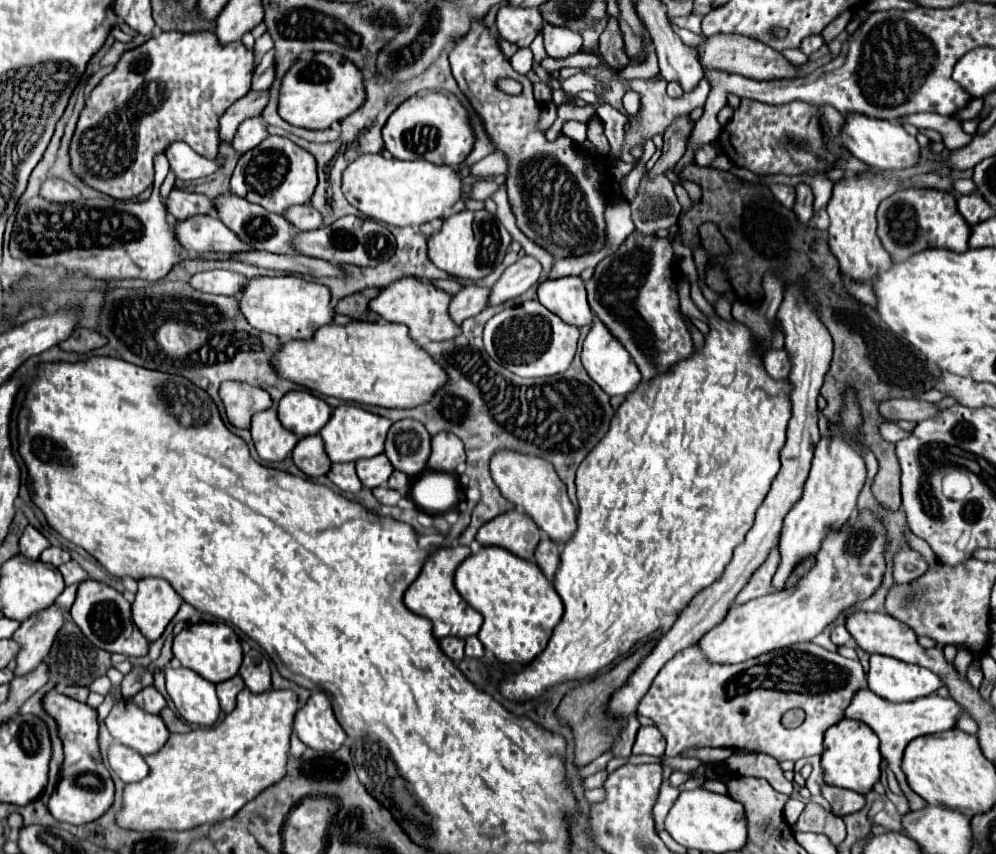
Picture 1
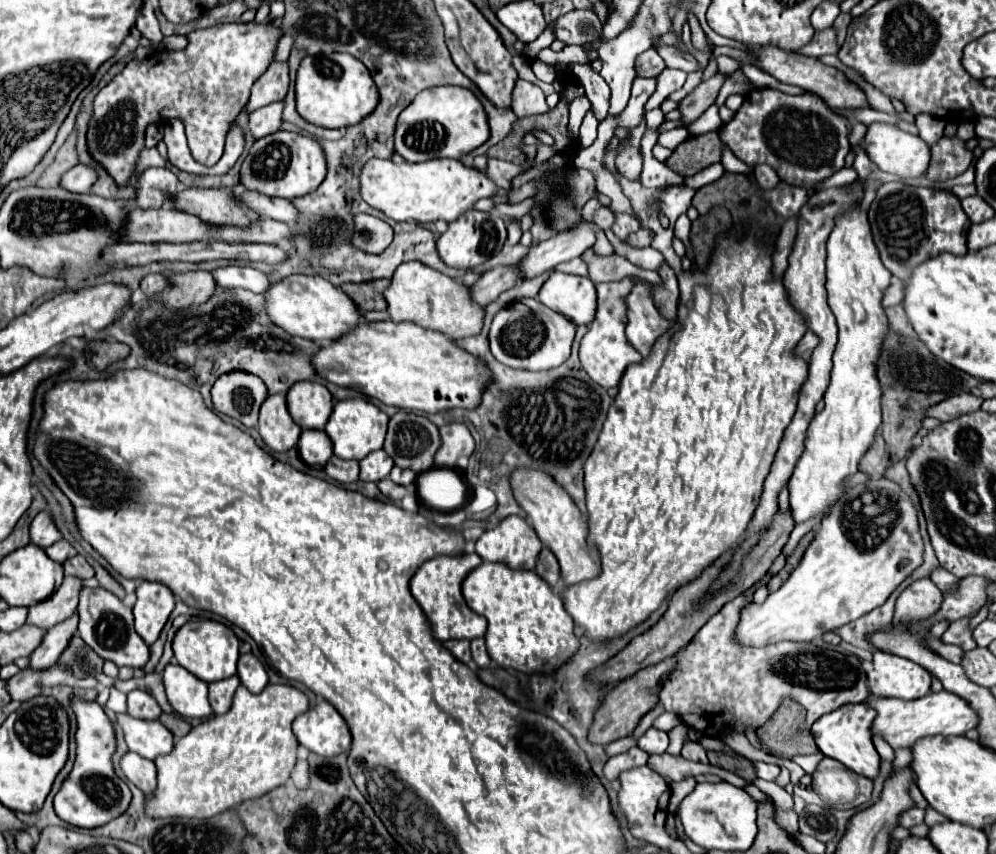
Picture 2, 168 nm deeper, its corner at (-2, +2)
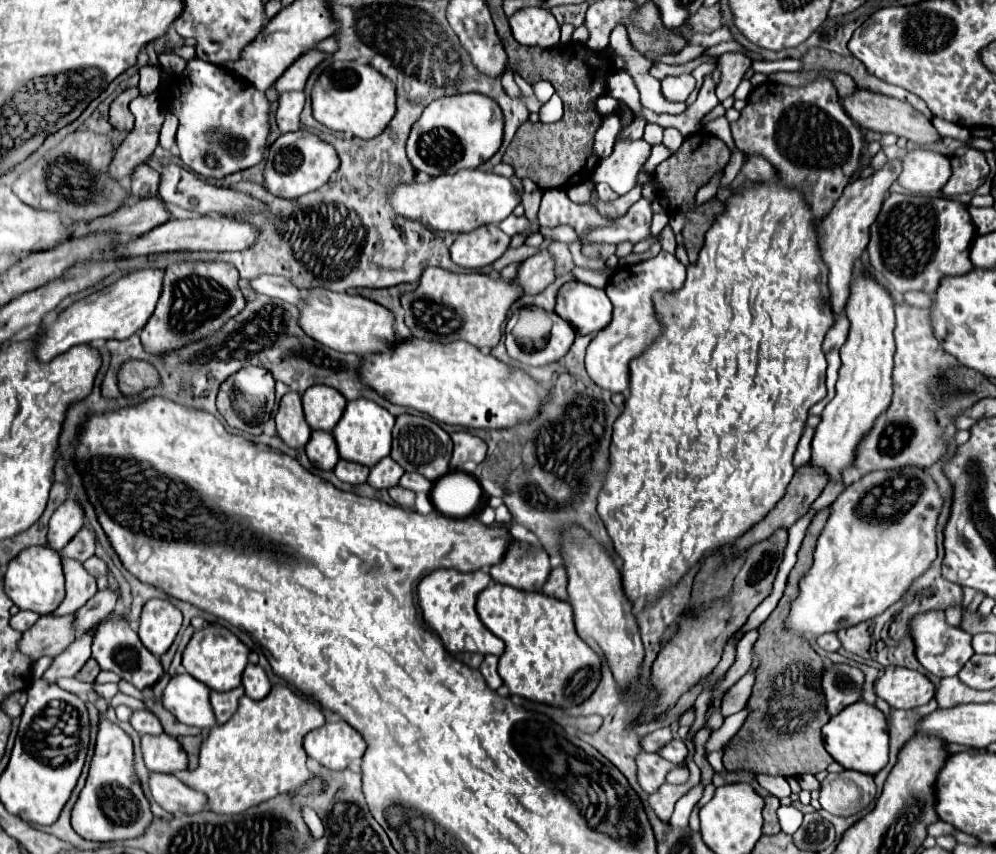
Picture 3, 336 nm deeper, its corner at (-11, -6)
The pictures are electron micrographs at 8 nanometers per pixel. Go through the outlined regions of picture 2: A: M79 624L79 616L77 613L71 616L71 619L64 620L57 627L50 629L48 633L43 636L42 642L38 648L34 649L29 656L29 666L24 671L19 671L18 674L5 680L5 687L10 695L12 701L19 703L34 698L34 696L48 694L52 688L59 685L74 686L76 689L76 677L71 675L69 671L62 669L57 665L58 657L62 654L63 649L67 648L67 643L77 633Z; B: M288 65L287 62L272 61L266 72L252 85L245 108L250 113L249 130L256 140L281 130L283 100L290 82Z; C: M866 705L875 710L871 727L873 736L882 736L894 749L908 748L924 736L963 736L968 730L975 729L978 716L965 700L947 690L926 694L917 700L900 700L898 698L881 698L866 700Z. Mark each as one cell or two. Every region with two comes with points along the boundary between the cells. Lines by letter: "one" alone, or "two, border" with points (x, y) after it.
A: two, border (56, 665), (54, 664), (47, 670), (26, 670)
B: two, border (282, 101), (267, 103), (250, 113)
C: one

